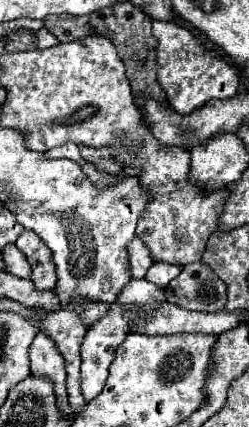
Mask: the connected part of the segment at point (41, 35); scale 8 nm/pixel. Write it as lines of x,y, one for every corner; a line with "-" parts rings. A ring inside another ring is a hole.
42,27
42,31
38,31
36,35
38,35
38,47
40,49
48,49
48,47
58,45
58,39
46,27

